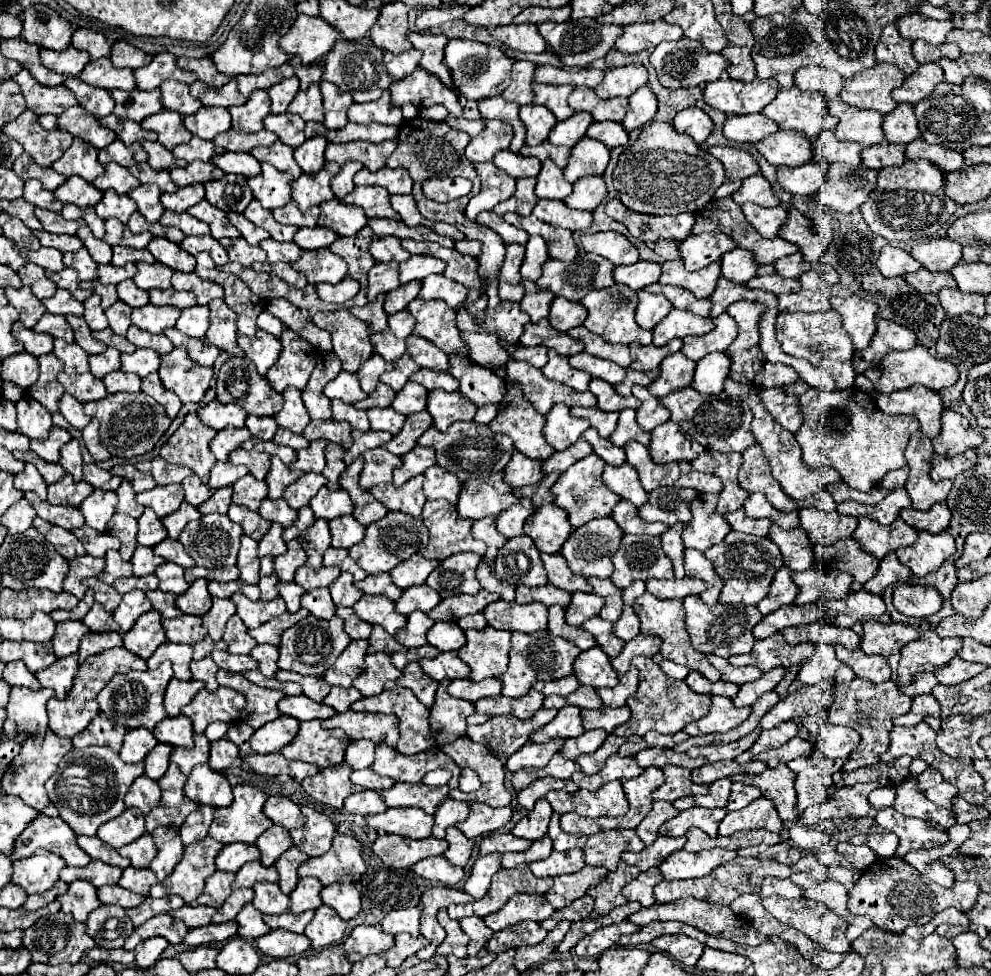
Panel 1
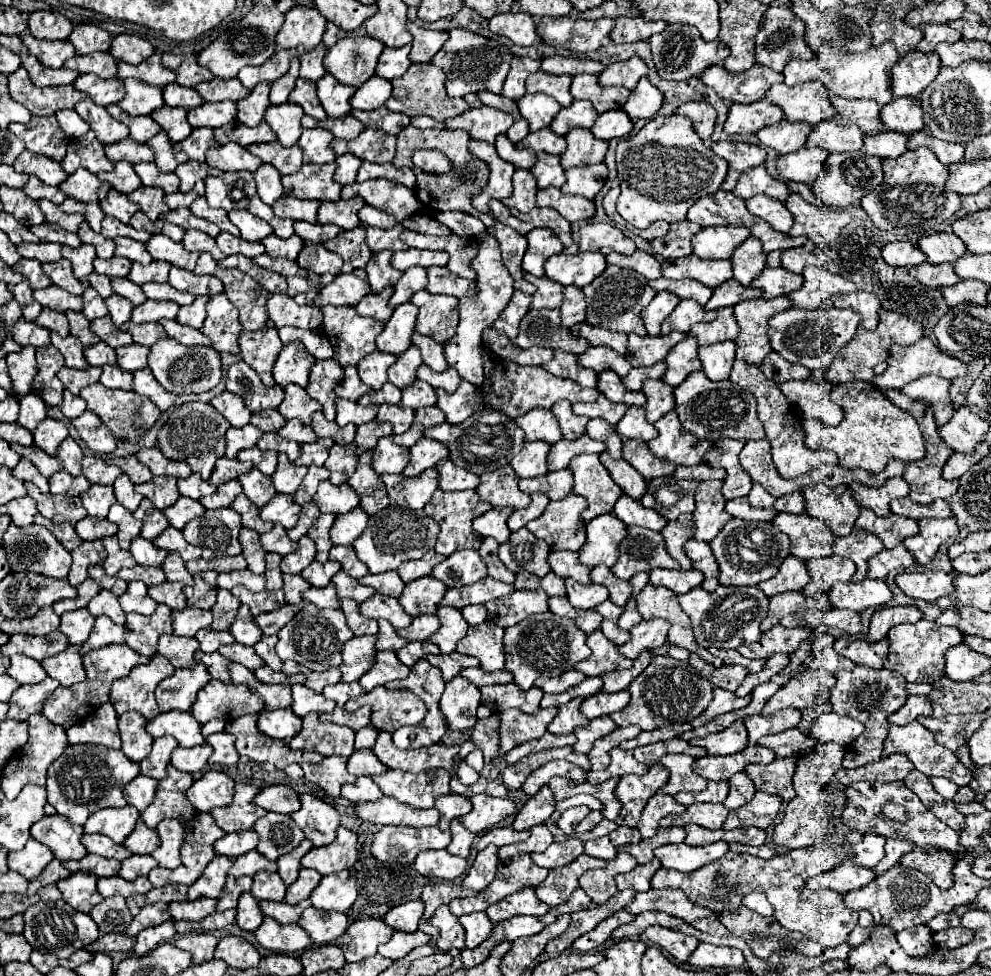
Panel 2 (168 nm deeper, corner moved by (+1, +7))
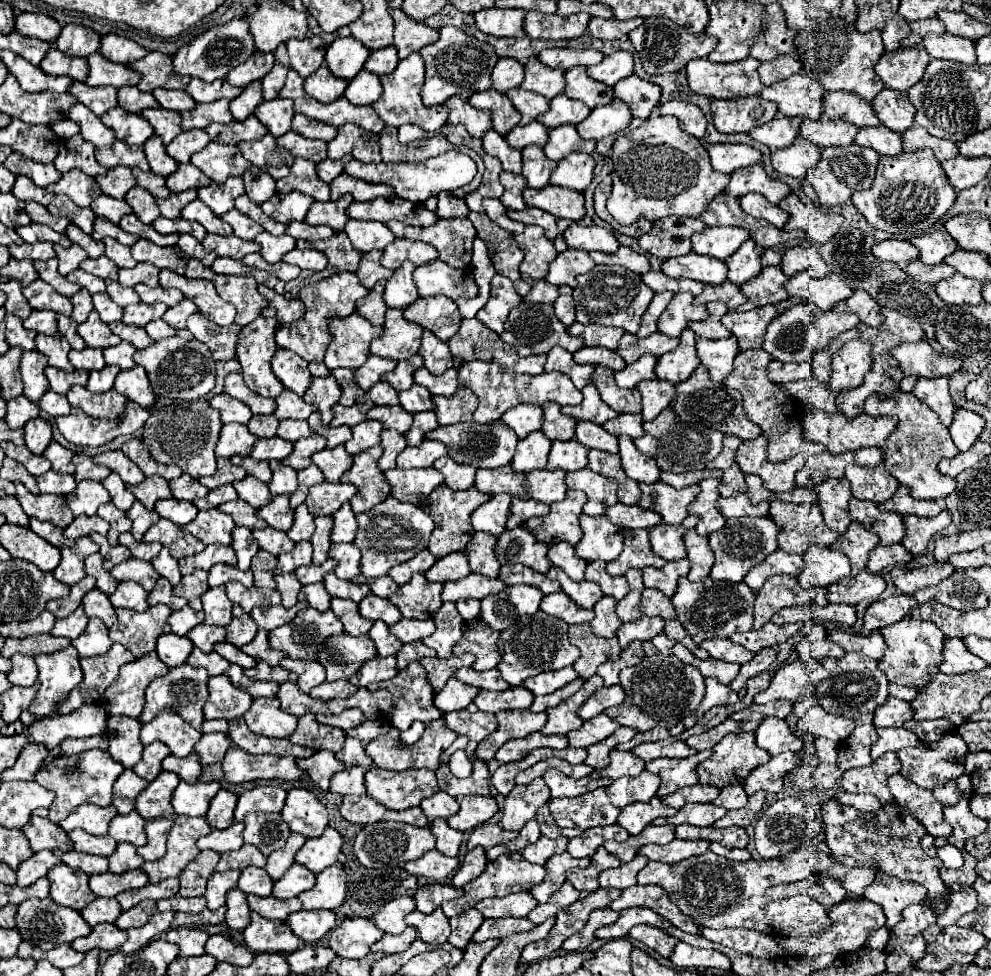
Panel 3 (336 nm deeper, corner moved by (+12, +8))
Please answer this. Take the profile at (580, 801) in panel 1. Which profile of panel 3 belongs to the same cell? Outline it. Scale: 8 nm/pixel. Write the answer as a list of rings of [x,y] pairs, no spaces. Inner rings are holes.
[[[548,770],[544,776],[544,782],[548,784],[550,792],[552,792],[552,798],[572,798],[572,796],[580,796],[580,794],[586,794],[586,792],[592,792],[596,788],[602,788],[602,786],[608,786],[612,780],[610,778],[582,778],[582,780],[574,780],[574,778],[568,778],[564,776],[560,770]]]

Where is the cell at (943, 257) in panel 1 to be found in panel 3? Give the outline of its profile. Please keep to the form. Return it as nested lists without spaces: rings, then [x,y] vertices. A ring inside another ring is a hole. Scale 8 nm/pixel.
[[[936,230],[910,240],[920,250],[920,260],[924,264],[940,264],[946,256],[958,250],[956,240],[946,230]]]

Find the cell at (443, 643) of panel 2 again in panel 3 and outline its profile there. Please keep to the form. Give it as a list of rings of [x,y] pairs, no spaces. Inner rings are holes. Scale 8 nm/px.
[[[444,602],[438,614],[434,616],[436,632],[422,642],[428,648],[434,648],[440,658],[450,658],[454,644],[462,638],[462,618],[456,612],[456,606],[450,602]]]

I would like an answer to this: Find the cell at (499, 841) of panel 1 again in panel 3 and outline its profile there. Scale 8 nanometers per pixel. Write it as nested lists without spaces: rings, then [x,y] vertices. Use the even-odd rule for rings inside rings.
[[[482,824],[480,828],[476,828],[470,838],[468,838],[468,850],[476,848],[476,846],[482,846],[482,848],[492,848],[496,844],[506,844],[510,840],[514,840],[518,836],[518,832],[510,832],[510,830],[504,830],[502,826],[498,824]]]

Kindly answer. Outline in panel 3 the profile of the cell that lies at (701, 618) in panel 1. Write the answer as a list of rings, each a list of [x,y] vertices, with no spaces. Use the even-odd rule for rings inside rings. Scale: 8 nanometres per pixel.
[[[686,576],[678,580],[678,592],[672,596],[678,620],[686,628],[686,632],[692,636],[696,644],[708,638],[728,638],[734,632],[748,632],[752,628],[752,608],[754,608],[754,592],[748,588],[748,584],[738,582],[712,582],[710,576],[690,582]]]

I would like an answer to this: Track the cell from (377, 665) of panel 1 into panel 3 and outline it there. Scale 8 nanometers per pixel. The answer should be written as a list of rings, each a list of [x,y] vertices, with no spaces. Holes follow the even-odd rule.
[[[376,656],[368,662],[362,664],[362,668],[350,678],[352,684],[356,686],[368,686],[370,682],[378,682],[378,680],[390,680],[398,674],[396,670],[396,656]]]

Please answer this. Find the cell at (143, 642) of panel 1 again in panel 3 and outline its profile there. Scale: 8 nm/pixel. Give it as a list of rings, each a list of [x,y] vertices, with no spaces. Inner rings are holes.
[[[150,606],[146,612],[132,612],[128,608],[116,608],[118,620],[110,628],[112,642],[128,648],[136,658],[146,656],[156,648],[156,640],[170,632],[168,606]]]

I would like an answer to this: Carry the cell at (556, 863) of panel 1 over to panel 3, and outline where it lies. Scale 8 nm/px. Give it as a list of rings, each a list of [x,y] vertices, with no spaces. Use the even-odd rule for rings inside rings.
[[[540,836],[538,842],[534,842],[534,844],[530,844],[530,846],[526,846],[522,850],[522,858],[528,860],[530,864],[544,866],[550,856],[566,852],[566,842],[568,842],[568,838],[564,838],[564,836],[562,838],[556,838],[556,840],[550,840],[550,838]]]

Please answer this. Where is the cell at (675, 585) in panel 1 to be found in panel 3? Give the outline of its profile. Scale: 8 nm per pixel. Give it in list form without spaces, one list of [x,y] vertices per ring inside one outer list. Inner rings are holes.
[[[686,558],[666,562],[664,568],[644,568],[644,586],[662,590],[668,598],[676,592],[676,582],[680,576],[686,576],[690,570],[690,562]]]

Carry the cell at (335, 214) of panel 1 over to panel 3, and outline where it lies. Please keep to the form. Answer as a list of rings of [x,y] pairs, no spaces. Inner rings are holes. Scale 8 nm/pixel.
[[[342,196],[338,202],[314,202],[310,206],[310,212],[306,216],[306,222],[312,226],[330,226],[332,230],[340,232],[344,230],[344,224],[348,222],[346,208],[348,204],[354,202],[352,196]]]

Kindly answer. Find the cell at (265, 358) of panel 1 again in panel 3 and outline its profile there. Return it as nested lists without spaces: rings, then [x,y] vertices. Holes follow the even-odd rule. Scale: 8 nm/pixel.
[[[258,318],[240,330],[236,344],[236,358],[242,364],[240,374],[246,386],[264,398],[276,398],[284,390],[284,384],[270,368],[270,360],[278,350],[274,342],[276,326],[274,318]]]

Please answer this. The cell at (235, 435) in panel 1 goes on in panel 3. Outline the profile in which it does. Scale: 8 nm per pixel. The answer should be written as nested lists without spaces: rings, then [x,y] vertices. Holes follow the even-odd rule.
[[[224,424],[220,432],[220,440],[216,444],[216,456],[232,458],[232,456],[250,456],[254,442],[258,436],[254,436],[244,424]]]

